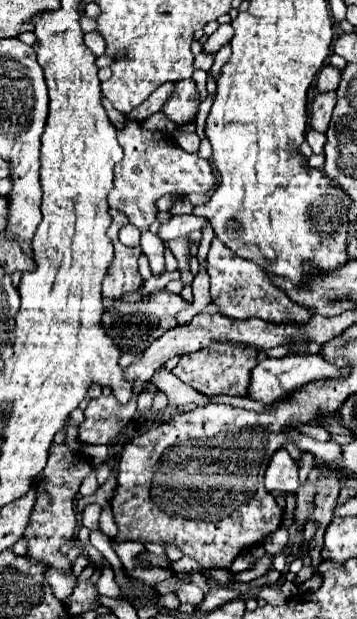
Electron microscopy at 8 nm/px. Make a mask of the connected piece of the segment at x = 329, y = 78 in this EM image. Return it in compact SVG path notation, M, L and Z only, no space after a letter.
M324 65L320 75L318 75L318 81L316 81L316 91L314 93L328 93L328 91L334 91L340 83L340 71L330 67L330 65Z

